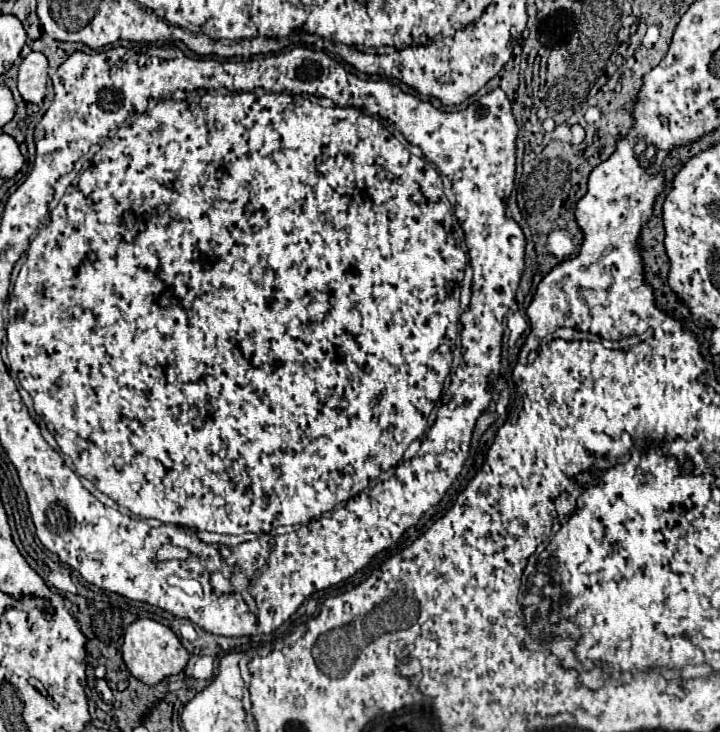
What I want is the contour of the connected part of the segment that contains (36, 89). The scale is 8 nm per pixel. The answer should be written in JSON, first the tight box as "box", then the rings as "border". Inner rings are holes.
{"box":[19,52,47,104],"border":[[[31,52],[19,66],[19,94],[25,102],[41,104],[47,94],[47,58],[41,52]]]}

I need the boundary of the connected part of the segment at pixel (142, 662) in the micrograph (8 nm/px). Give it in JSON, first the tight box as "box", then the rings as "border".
{"box":[121,618,189,684],"border":[[[139,618],[127,628],[123,636],[121,654],[129,672],[145,684],[157,684],[171,674],[179,674],[187,666],[187,660],[189,660],[187,650],[179,642],[179,638],[173,634],[173,630],[151,618]]]}

